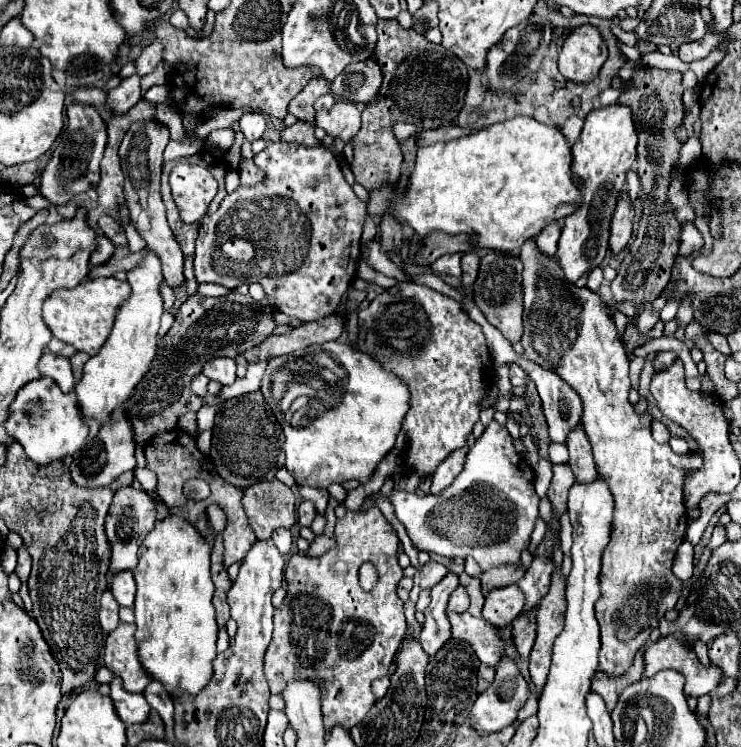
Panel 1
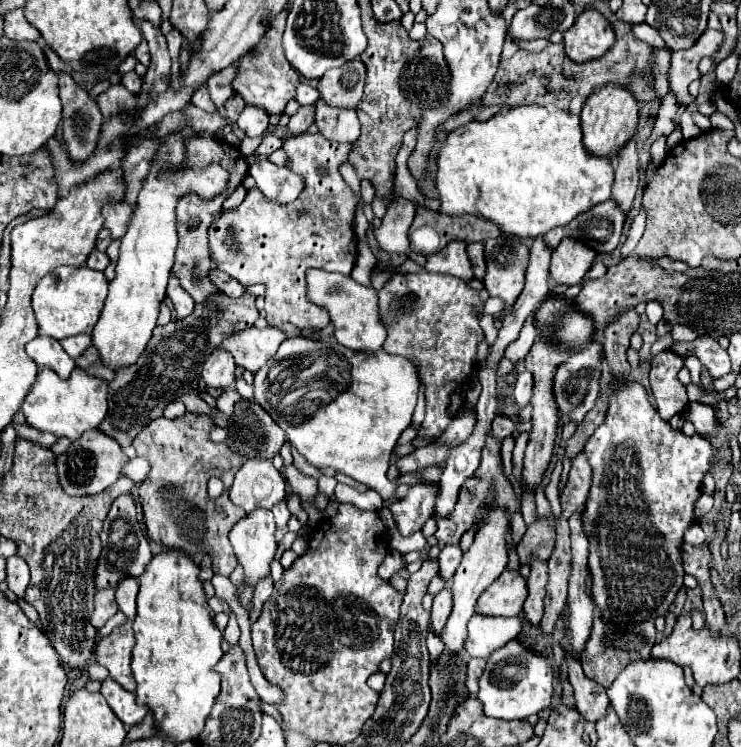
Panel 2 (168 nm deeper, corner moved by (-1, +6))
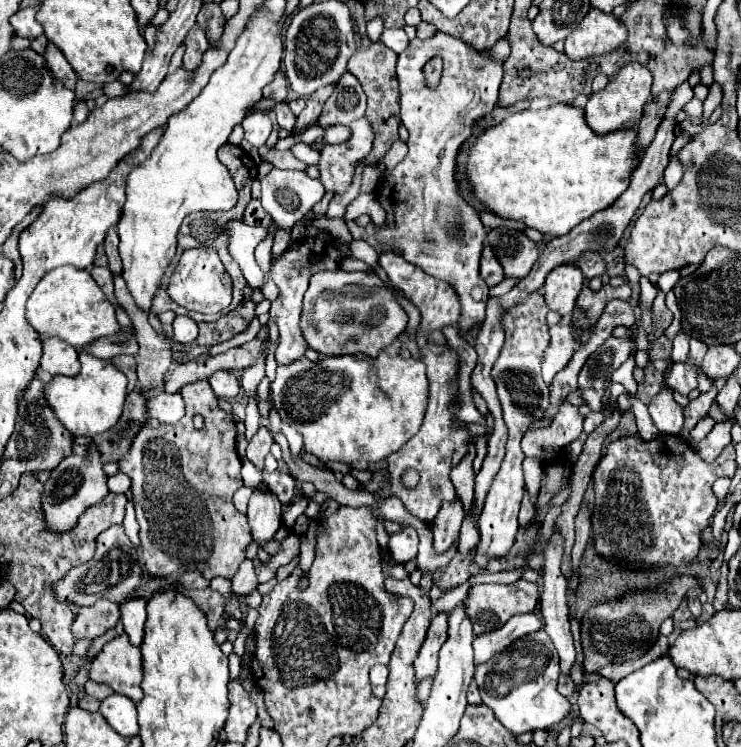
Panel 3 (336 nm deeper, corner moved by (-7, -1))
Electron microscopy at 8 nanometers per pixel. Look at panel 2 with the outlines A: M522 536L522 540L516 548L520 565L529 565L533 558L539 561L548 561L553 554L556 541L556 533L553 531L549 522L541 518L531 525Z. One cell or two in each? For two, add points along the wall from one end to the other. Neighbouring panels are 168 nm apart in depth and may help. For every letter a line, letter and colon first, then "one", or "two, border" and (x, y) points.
A: one

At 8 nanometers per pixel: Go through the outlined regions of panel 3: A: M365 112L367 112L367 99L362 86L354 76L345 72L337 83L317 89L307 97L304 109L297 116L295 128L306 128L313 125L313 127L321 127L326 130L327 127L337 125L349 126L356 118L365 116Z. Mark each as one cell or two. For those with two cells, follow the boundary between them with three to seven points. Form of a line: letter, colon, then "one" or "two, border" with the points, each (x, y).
A: two, border (337, 83), (323, 103), (313, 124)

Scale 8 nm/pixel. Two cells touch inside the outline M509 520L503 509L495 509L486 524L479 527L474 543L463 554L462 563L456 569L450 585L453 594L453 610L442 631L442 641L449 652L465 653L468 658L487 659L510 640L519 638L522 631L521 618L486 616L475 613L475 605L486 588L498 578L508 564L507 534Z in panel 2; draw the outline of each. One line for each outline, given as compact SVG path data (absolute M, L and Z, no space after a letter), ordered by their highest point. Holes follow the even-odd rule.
M495 509L493 514L489 515L486 524L479 527L474 536L474 543L470 549L463 554L462 563L456 569L454 578L450 585L453 594L453 610L450 618L442 631L442 641L445 649L449 652L463 653L464 642L467 637L467 624L470 618L475 614L475 605L486 588L498 578L508 564L507 544L505 535L507 534L509 520L503 509Z
M475 613L467 624L464 653L468 658L487 659L510 640L519 638L521 618L486 616Z

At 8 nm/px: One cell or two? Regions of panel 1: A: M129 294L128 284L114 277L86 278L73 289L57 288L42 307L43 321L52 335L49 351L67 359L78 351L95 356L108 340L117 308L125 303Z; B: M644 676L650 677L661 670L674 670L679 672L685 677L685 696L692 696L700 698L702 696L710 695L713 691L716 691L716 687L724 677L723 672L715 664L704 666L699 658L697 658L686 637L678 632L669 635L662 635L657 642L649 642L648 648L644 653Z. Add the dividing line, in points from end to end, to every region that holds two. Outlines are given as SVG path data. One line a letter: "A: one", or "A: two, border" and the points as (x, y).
A: two, border (52, 337), (57, 337), (78, 350)
B: one

